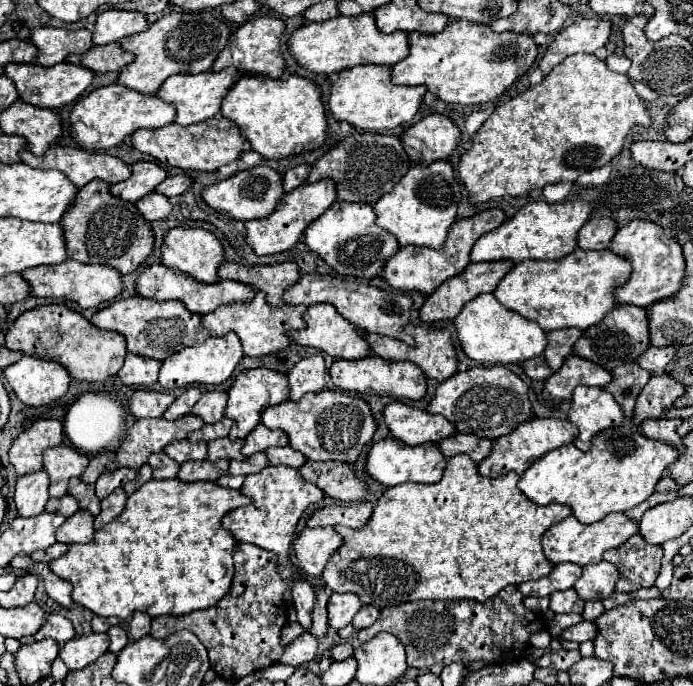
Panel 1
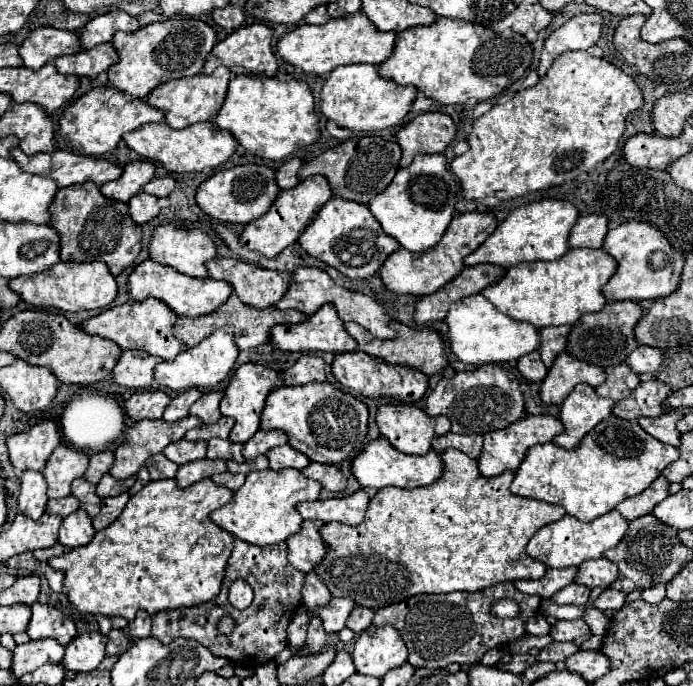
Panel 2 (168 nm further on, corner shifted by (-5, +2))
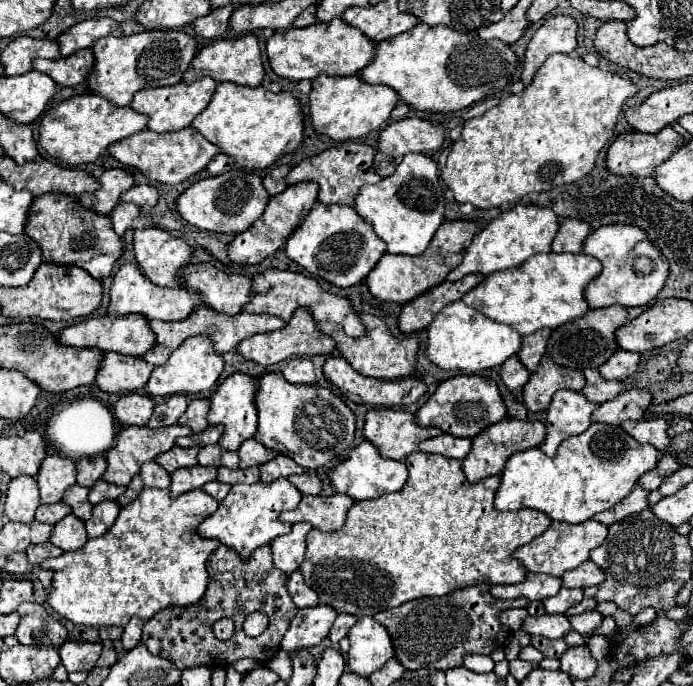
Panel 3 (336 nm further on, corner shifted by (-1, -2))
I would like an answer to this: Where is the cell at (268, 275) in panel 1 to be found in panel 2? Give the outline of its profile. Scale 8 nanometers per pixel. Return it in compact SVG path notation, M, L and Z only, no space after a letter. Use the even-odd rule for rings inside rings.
M216 257L206 263L210 279L226 281L242 303L258 309L272 307L286 293L290 273L268 271L240 259Z

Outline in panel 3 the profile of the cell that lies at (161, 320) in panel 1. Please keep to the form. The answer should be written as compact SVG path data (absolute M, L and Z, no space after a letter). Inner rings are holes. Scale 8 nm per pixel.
M104 315L104 317L92 317L88 321L78 321L70 327L66 327L60 335L58 341L64 345L72 345L72 347L98 347L104 353L114 351L114 353L122 353L122 355L146 355L150 349L154 349L156 345L156 335L148 325L148 319L142 315L122 315L122 317L112 317L112 315Z

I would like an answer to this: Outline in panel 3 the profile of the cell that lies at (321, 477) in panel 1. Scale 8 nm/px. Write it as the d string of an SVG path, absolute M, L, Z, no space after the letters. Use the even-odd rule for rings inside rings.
M304 471L302 475L290 475L288 477L302 495L320 495L322 493L322 481L314 471Z

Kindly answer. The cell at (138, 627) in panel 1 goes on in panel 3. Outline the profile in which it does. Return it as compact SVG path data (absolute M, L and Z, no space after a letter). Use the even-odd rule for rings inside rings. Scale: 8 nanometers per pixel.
M132 617L130 619L130 623L124 627L124 633L122 633L124 649L132 649L132 647L136 647L140 643L142 627L144 627L144 621L140 617Z

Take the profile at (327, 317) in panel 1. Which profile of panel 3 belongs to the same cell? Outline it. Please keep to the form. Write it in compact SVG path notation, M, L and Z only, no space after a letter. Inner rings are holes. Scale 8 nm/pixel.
M300 307L294 311L294 317L288 321L288 325L280 331L270 331L270 333L262 333L262 335L252 335L248 339L244 339L238 345L238 353L244 355L250 361L256 361L260 365L274 365L278 361L290 359L290 357L310 357L310 355L330 355L336 351L336 341L332 341L328 335L324 335L310 309Z

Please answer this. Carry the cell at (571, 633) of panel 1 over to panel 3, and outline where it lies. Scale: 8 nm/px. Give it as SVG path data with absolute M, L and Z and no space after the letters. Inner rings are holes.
M542 615L542 617L526 617L526 625L522 629L530 635L546 637L546 639L562 639L572 631L566 615Z

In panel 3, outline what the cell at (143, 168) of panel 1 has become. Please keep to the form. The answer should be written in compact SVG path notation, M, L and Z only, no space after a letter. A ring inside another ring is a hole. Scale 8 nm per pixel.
M108 169L98 181L102 183L102 187L94 193L80 195L80 201L92 211L106 215L118 205L120 195L134 185L134 177L126 169Z

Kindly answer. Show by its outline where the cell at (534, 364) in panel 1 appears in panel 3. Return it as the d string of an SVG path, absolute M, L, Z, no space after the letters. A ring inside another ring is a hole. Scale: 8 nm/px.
M514 355L514 357L510 357L510 359L502 365L500 377L502 377L502 381L504 381L504 385L506 385L508 389L518 389L518 387L524 387L524 385L526 385L526 381L528 381L528 377L530 377L530 371L528 371L528 369L522 365L522 361Z

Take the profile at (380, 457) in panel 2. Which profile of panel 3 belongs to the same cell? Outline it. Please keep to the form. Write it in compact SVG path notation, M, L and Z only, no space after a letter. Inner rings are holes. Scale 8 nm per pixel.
M364 441L360 445L356 445L348 459L344 463L338 463L332 471L330 471L330 481L334 491L344 493L354 497L356 501L364 501L364 499L376 499L380 495L386 493L396 493L404 487L408 479L408 469L404 463L394 461L394 459L386 459L378 453L378 449L374 445L370 445L370 441Z

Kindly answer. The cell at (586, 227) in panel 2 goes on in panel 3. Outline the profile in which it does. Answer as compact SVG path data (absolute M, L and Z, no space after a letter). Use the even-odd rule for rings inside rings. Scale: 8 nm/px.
M564 219L552 241L552 251L556 253L582 253L582 245L590 235L592 227L580 219Z

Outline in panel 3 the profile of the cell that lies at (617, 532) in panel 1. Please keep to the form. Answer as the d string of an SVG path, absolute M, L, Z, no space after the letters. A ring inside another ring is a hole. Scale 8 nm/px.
M590 519L584 521L580 525L570 525L570 523L560 523L560 521L552 521L552 525L538 535L534 541L530 541L528 545L520 547L514 557L522 561L522 565L532 571L532 573L546 573L546 575L554 575L554 577L562 577L566 571L576 569L580 563L584 563L590 555L592 549L596 549L598 545L604 543L608 535L608 525Z

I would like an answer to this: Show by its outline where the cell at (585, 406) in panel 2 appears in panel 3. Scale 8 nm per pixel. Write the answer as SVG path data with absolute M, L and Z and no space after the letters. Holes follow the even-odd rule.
M570 389L558 391L548 407L548 417L546 417L548 435L546 441L540 445L540 449L548 457L554 457L562 441L580 435L590 427L594 409L596 405L590 403L580 391L570 391Z

